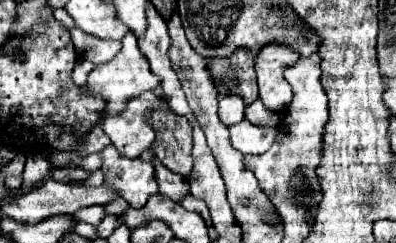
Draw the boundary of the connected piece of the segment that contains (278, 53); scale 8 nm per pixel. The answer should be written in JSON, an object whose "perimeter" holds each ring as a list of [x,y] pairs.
{"perimeter":[[[268,42],[256,56],[256,76],[260,88],[260,100],[272,112],[282,112],[292,102],[292,88],[284,78],[284,68],[294,65],[299,54],[286,44]]]}

